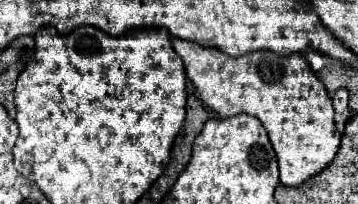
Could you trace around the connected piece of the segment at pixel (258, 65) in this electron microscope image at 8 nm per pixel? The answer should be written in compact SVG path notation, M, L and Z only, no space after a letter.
M173 37L171 43L185 63L187 77L193 83L197 97L207 107L219 117L247 113L263 123L277 153L279 179L283 185L297 187L319 175L333 161L341 135L333 125L331 97L303 55L255 51L243 57L229 57L215 47L197 45L177 37Z

